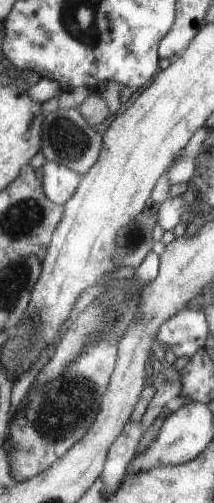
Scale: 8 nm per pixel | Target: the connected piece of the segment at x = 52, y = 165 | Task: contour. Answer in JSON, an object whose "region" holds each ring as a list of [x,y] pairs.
{"region":[[[44,161],[41,166],[43,193],[51,202],[62,206],[77,189],[81,175],[58,162]]]}

